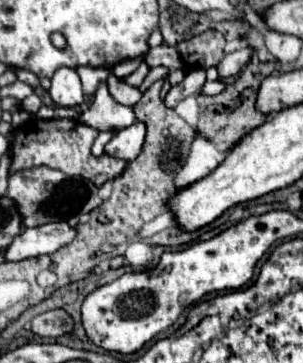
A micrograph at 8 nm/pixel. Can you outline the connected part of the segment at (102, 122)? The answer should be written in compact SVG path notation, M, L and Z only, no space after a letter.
M101 83L94 93L94 103L80 115L80 121L94 125L94 129L124 129L136 121L132 107L120 105L112 99L107 84Z

